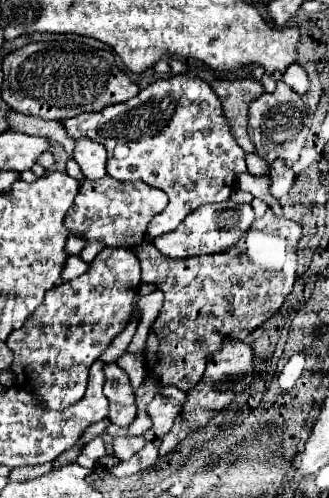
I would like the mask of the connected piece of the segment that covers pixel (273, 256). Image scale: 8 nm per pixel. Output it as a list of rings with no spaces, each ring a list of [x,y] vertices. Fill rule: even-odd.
[[[268,210],[262,218],[254,220],[254,226],[246,234],[242,234],[238,244],[230,246],[230,250],[222,254],[170,260],[160,254],[152,242],[142,242],[142,246],[138,246],[136,250],[142,266],[142,282],[154,284],[164,292],[164,306],[150,328],[144,348],[146,370],[150,374],[156,374],[162,384],[174,384],[182,392],[194,388],[202,378],[206,358],[210,358],[210,354],[214,354],[214,350],[222,346],[222,338],[234,338],[234,342],[244,342],[256,328],[260,328],[270,316],[274,316],[282,308],[286,296],[292,292],[292,286],[286,286],[286,272],[296,272],[296,248],[300,238],[300,224],[278,218],[272,210]]]

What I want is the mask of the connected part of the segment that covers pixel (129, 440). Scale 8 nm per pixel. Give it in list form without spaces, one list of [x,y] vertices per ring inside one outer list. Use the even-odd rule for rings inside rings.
[[[142,436],[139,437],[117,437],[112,442],[114,448],[114,456],[118,460],[128,460],[130,456],[134,456],[142,446],[145,445],[145,440]]]

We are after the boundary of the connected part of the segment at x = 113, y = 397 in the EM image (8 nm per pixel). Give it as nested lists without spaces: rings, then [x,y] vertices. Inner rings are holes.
[[[106,364],[104,366],[106,384],[104,394],[114,404],[134,404],[134,388],[130,384],[128,374],[118,364]]]

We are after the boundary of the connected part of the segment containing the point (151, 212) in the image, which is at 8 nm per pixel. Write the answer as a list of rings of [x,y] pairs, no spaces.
[[[110,174],[100,180],[86,178],[80,182],[78,204],[66,214],[66,228],[82,238],[88,230],[96,230],[96,240],[106,248],[134,248],[134,244],[138,246],[146,238],[148,222],[160,214],[166,204],[166,194],[146,182],[118,182],[116,178],[110,178]]]

